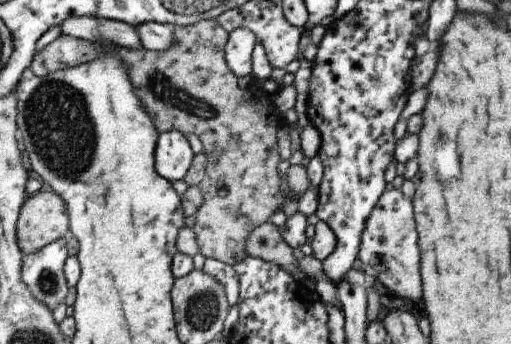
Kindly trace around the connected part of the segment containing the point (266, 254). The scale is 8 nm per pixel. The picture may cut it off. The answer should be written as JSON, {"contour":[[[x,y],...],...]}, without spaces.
{"contour":[[[264,221],[249,234],[247,253],[271,263],[278,263],[290,271],[300,282],[307,276],[297,266],[293,248],[282,236],[281,230],[272,222]]]}

